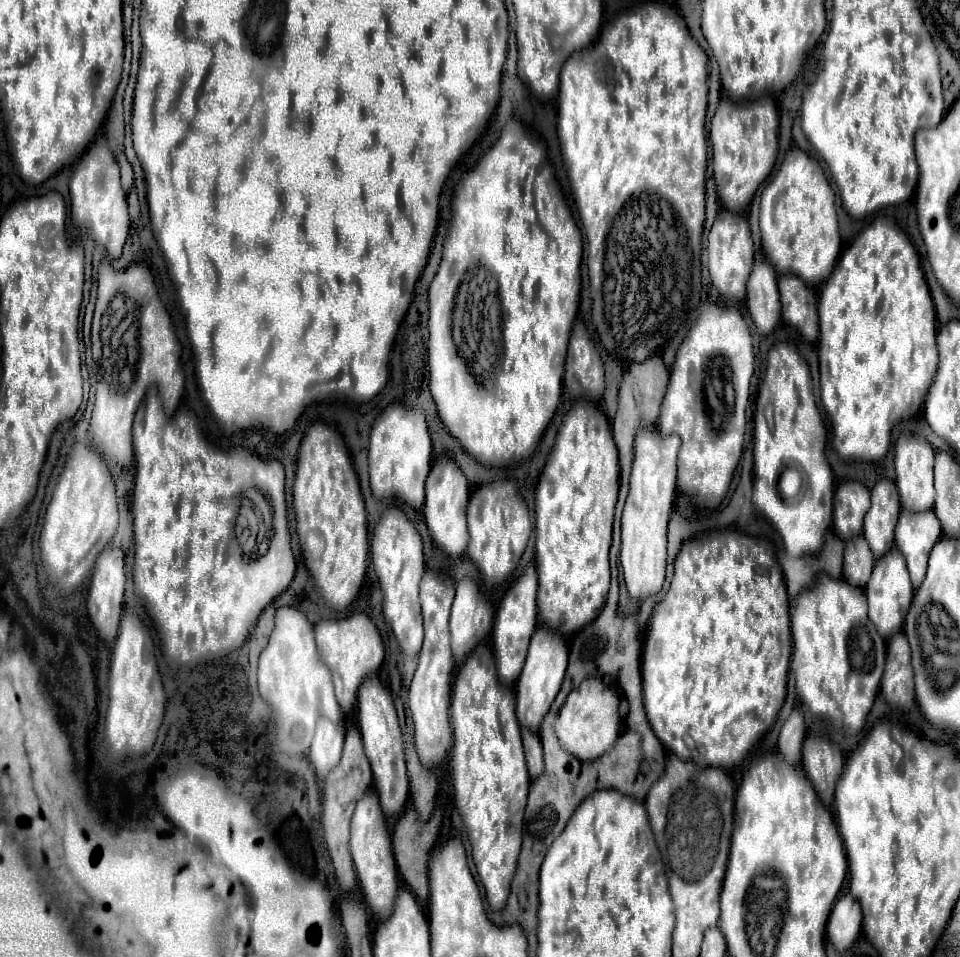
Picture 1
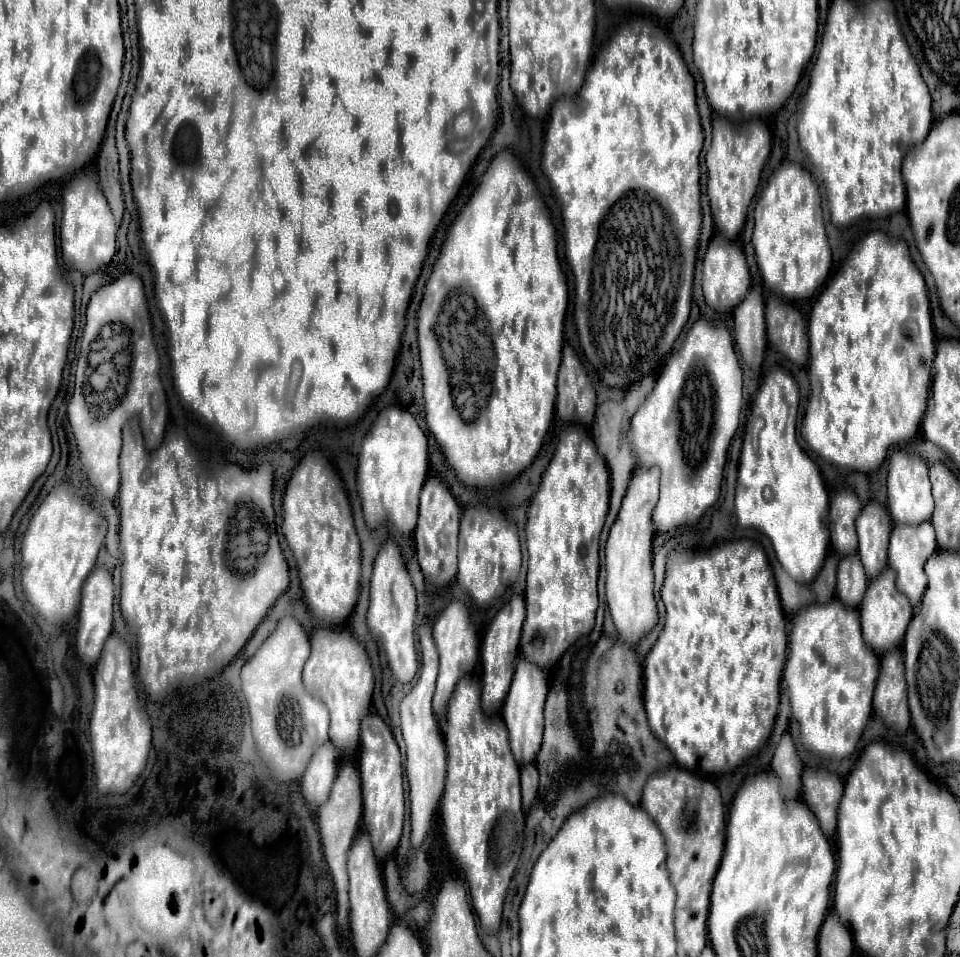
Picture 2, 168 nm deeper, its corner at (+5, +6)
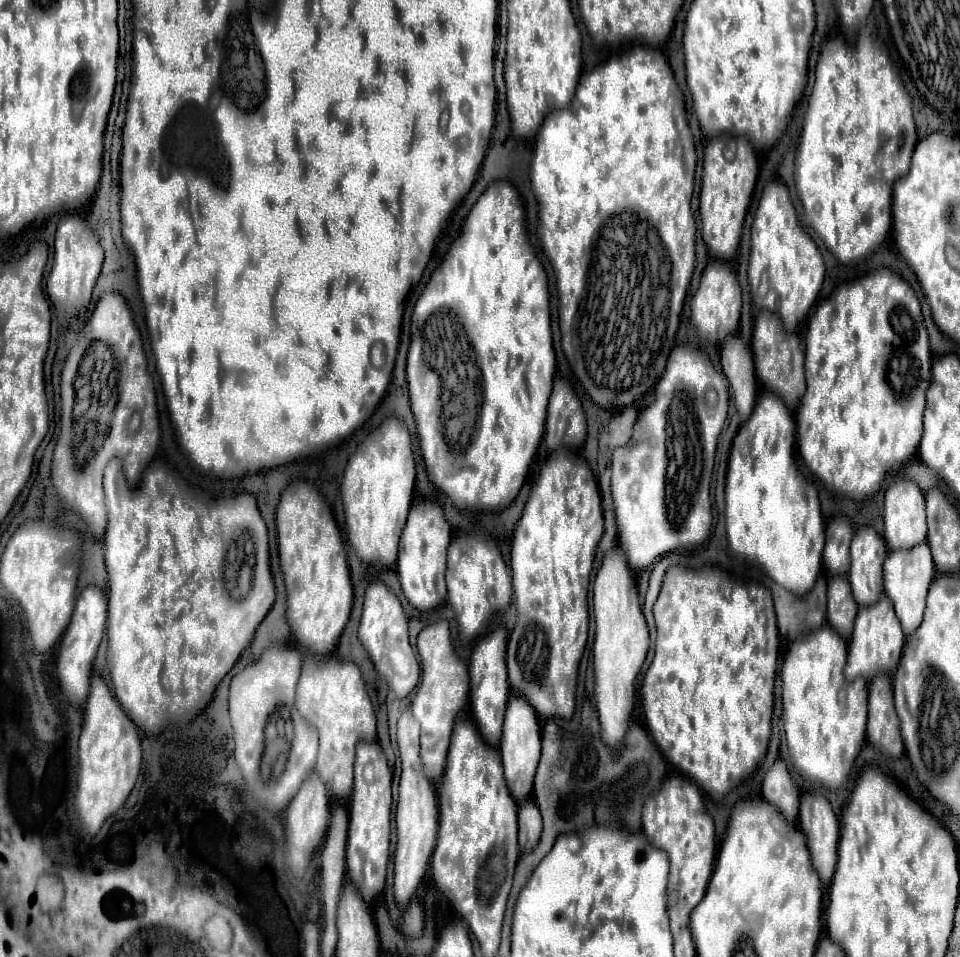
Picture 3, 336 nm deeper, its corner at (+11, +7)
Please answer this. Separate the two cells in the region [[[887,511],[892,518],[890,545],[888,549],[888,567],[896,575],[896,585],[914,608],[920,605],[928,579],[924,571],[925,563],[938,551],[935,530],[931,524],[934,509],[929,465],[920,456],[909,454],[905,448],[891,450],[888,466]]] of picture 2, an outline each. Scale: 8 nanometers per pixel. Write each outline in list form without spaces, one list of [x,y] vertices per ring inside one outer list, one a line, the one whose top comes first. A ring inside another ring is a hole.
[[[899,447],[891,450],[888,466],[887,511],[890,513],[894,525],[919,526],[923,522],[931,521],[934,509],[931,481],[929,478],[929,465],[920,456],[909,454],[905,448]]]
[[[931,521],[923,522],[919,526],[892,525],[888,549],[888,567],[895,572],[898,590],[910,600],[910,604],[914,608],[920,605],[920,600],[927,588],[928,579],[924,571],[925,563],[937,551],[936,534]]]

